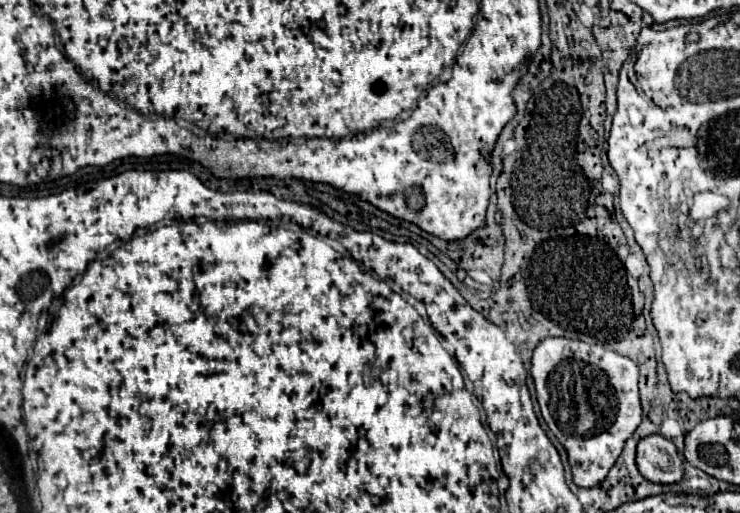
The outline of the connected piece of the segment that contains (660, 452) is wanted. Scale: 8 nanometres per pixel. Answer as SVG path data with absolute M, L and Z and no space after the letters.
M659 434L639 440L637 468L653 484L675 484L683 478L683 462L675 444Z

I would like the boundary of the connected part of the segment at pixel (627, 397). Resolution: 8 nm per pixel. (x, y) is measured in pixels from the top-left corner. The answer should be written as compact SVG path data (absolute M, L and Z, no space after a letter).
M545 338L533 350L531 376L543 420L567 450L573 482L581 488L597 486L617 462L625 440L641 424L637 364L603 346Z

